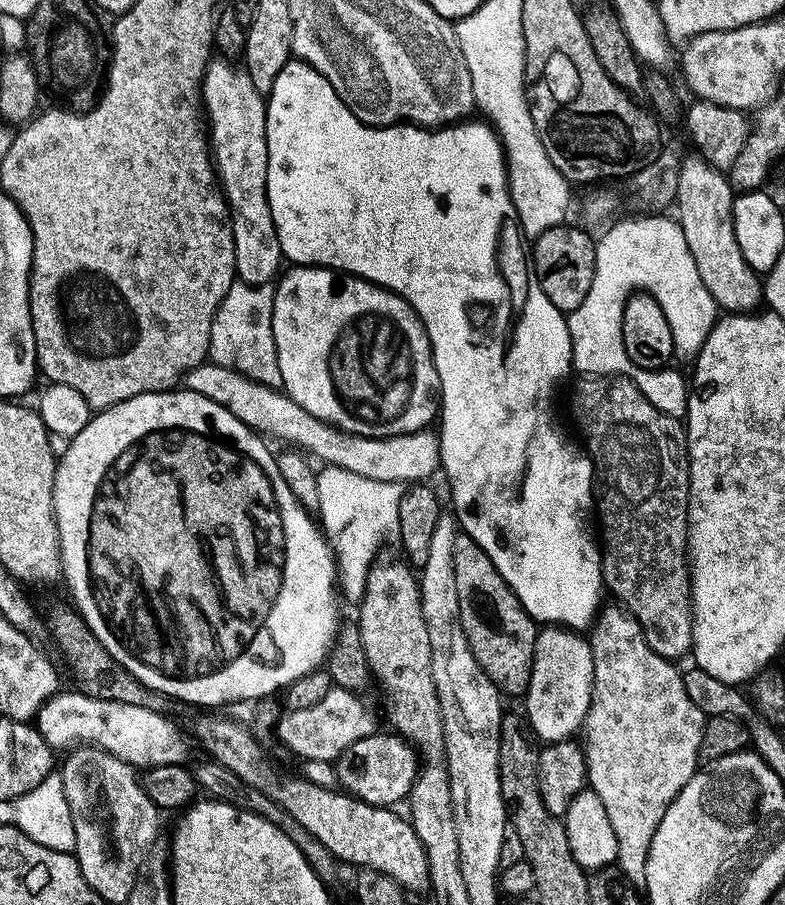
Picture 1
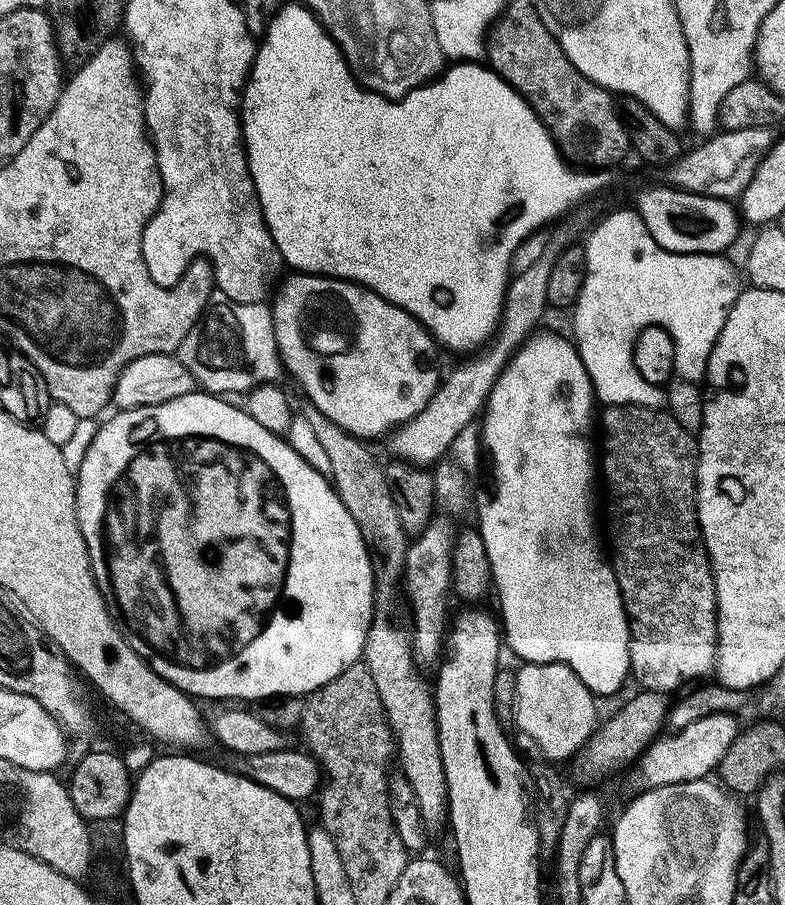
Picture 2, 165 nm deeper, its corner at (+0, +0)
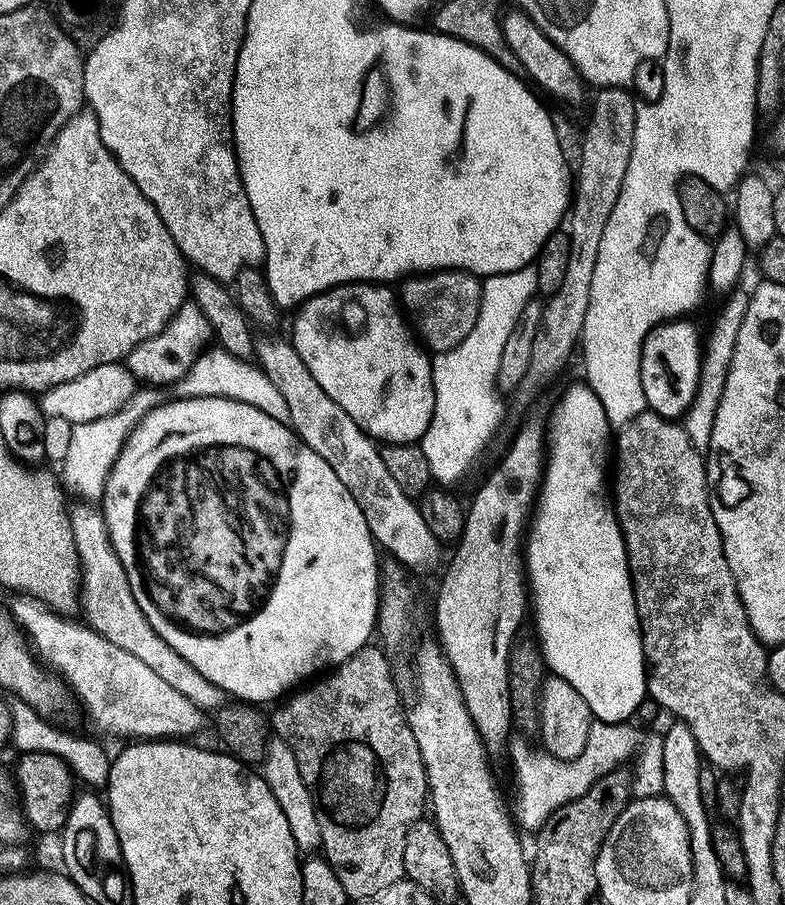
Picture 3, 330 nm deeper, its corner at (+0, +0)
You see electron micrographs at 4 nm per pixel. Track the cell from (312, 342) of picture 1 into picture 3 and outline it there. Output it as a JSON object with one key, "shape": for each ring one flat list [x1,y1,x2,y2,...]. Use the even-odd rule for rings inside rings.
{"shape":[[357,282,355,284,337,284,328,289,326,292,319,292,317,296,312,296,299,305,296,321,292,324,292,336,290,343,295,348,302,362,306,362,306,370,314,374,314,382,354,418,354,422,363,432,368,433,373,440,383,442,384,444,414,444,424,439,426,430,430,426,430,418,434,414,434,378,432,377,432,362,429,353,418,343,413,329,406,323,401,309,398,307,398,296,391,287,385,286,380,282]]}

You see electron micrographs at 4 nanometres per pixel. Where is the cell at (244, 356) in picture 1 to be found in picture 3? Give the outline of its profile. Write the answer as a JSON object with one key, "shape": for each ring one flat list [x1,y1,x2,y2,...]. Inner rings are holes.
{"shape":[[186,302,162,331,154,334,154,338,142,342,126,357,126,367,131,370,137,381,144,383,145,380,148,383,145,385,175,385,176,381,181,380,184,373,188,371,190,365,196,361,197,356,209,347,208,339,212,340,213,336,212,326,207,321,207,316,196,303]]}

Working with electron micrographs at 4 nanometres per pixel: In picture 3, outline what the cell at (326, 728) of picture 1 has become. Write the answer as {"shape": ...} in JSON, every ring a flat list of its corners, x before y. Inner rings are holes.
{"shape":[[20,594,15,599,12,608,10,607,10,615,20,625,35,655,49,669,59,673,75,695,76,692,80,695,89,718,102,731,113,732,116,736,132,736,128,738,192,738,195,737,192,736,195,732,203,730,205,709,194,706,194,702,190,702,186,694,178,694,174,686,162,682,162,678,158,678,158,674,154,674,154,670,150,670,150,666,146,666,142,658,134,658,130,650,122,650,122,646,114,646,105,636,99,636,87,623,75,624,72,618,53,612,47,604,32,596]]}

